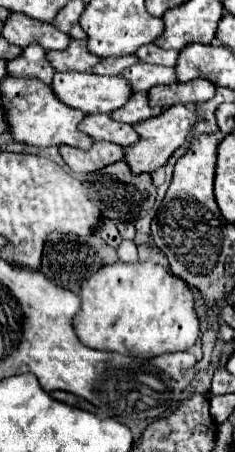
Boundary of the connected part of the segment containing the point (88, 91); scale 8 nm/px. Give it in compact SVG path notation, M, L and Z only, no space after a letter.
M56 72L54 94L86 114L112 114L132 98L132 86L124 76L98 76L92 72Z

